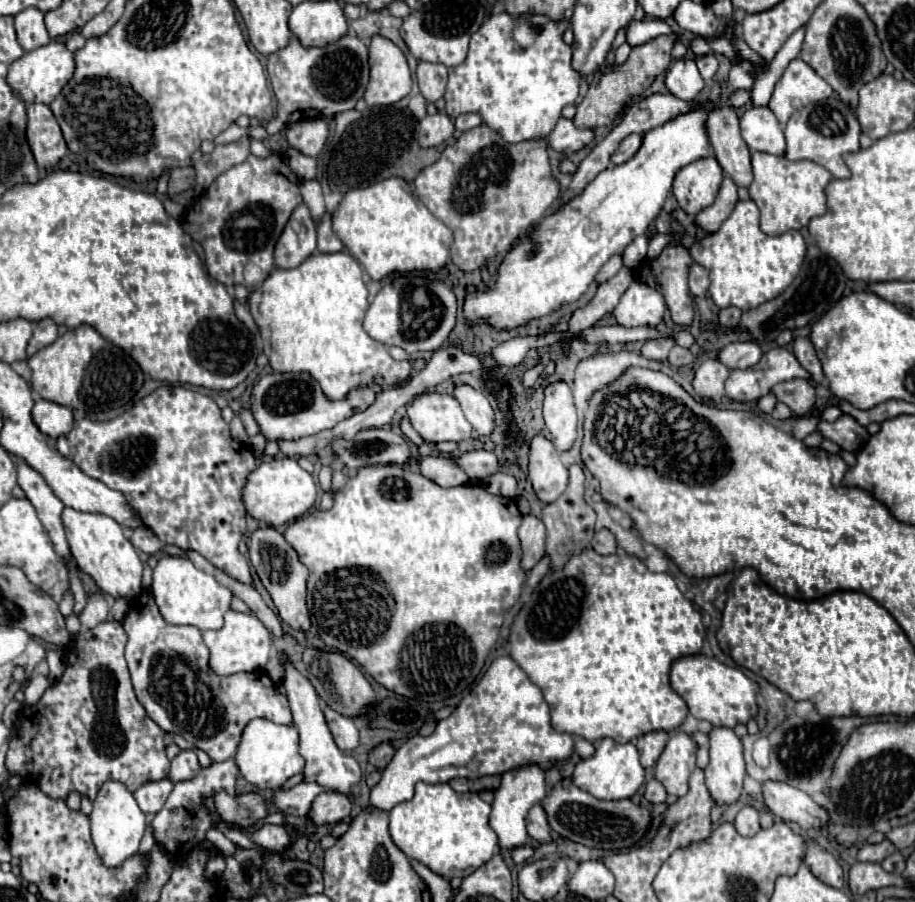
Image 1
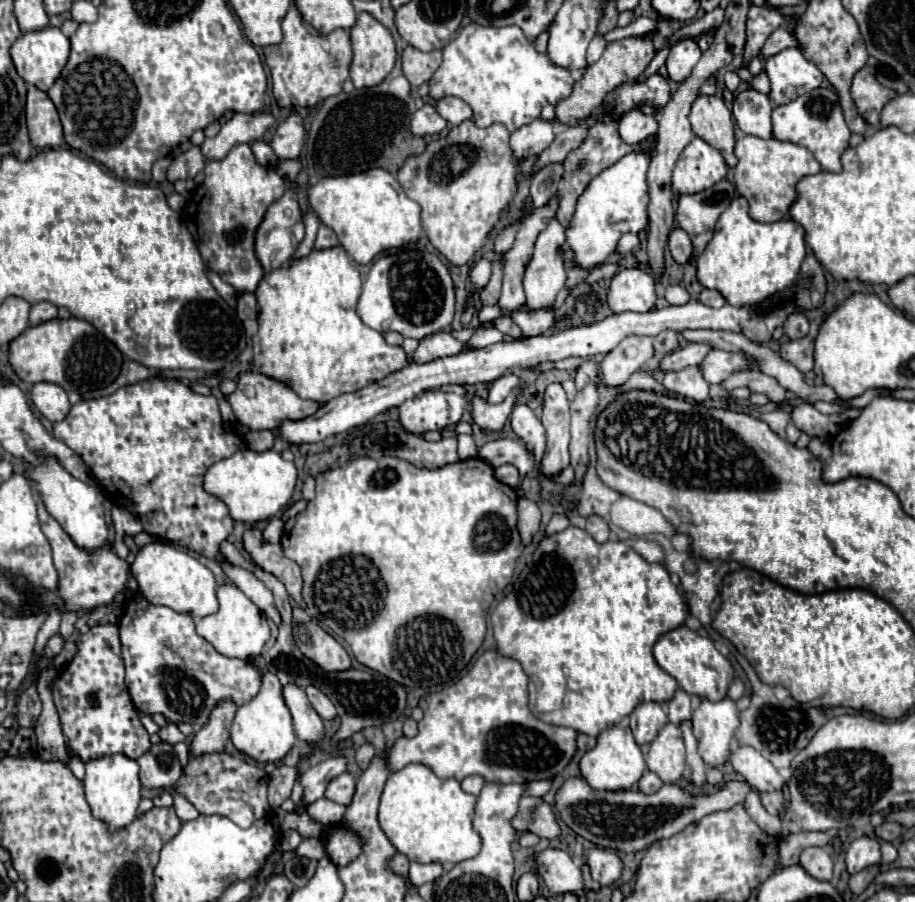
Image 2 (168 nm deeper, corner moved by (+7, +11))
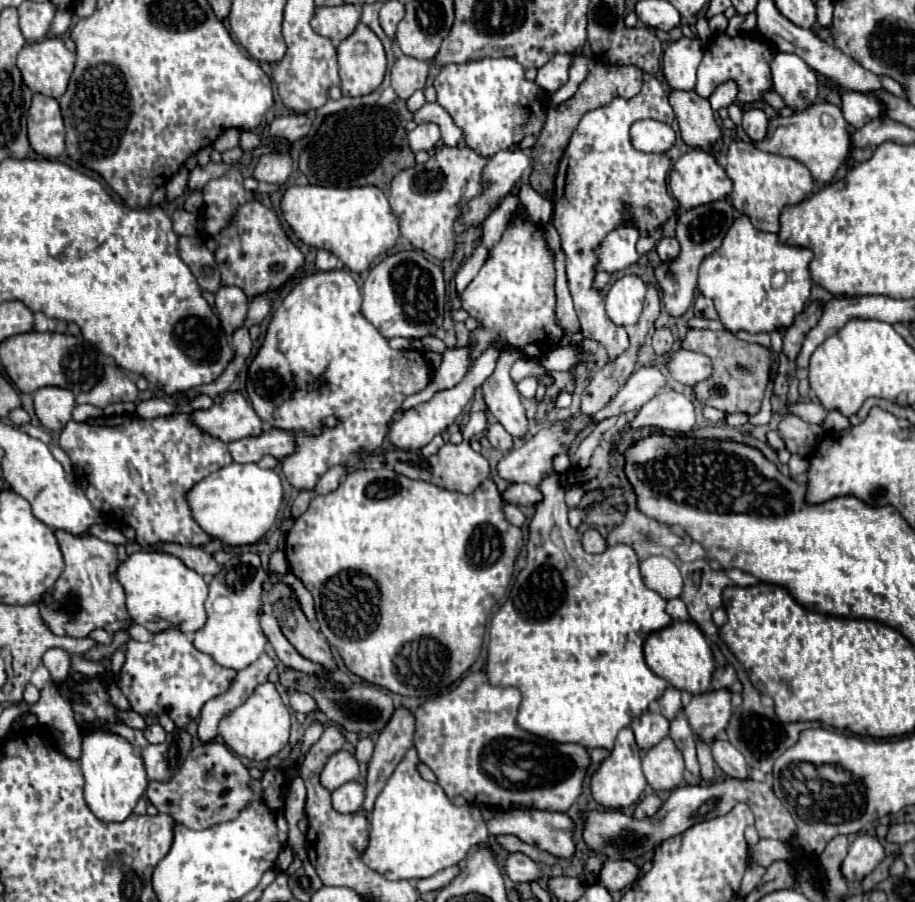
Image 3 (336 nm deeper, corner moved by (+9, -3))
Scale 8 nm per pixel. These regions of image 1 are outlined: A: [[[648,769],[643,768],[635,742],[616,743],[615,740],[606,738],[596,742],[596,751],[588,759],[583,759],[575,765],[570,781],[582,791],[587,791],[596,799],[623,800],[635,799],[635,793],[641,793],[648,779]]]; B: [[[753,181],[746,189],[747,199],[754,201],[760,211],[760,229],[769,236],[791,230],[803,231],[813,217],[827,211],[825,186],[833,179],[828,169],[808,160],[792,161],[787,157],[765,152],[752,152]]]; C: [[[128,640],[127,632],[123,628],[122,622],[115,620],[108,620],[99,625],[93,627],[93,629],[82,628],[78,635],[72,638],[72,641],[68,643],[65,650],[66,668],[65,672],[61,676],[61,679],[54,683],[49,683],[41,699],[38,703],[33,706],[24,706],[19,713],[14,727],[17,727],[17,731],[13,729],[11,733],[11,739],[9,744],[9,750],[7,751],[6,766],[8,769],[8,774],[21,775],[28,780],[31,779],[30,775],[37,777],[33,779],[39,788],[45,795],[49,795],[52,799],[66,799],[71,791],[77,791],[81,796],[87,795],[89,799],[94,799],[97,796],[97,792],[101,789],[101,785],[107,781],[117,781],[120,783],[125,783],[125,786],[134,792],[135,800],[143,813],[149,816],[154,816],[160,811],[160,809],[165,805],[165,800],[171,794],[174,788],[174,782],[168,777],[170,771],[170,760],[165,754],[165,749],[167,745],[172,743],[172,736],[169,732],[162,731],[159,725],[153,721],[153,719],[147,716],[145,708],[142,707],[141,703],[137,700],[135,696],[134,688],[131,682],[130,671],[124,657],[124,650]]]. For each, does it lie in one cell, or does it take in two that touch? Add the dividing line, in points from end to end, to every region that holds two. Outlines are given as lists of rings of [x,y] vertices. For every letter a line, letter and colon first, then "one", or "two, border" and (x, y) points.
A: one
B: one
C: two, border (167, 776), (143, 782), (133, 791)

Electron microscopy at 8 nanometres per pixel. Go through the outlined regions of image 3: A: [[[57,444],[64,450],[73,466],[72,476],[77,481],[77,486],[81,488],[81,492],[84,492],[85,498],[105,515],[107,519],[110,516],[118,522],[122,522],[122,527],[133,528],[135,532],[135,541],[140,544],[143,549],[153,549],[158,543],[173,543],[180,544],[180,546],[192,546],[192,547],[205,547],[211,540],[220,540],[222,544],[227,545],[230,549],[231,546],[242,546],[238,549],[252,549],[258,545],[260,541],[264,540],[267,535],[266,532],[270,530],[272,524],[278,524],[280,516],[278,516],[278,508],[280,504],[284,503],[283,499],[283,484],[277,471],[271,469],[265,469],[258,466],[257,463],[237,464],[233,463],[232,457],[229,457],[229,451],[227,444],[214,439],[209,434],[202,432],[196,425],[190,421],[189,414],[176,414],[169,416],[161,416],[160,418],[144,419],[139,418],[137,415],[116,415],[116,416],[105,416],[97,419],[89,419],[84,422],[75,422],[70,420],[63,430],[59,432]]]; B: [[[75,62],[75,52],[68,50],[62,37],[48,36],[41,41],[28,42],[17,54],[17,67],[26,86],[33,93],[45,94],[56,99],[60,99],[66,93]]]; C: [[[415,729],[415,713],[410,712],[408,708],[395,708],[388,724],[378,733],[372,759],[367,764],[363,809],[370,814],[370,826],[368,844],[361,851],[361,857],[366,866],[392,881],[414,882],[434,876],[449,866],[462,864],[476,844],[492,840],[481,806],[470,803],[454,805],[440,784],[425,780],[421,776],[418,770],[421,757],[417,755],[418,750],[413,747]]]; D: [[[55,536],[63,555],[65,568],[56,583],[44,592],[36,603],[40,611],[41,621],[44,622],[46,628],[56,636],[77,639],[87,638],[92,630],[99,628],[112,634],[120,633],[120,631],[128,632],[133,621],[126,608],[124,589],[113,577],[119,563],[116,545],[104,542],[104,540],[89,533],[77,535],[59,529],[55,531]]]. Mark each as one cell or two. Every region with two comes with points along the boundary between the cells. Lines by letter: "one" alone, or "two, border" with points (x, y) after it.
A: two, border (232, 463), (224, 465), (200, 479), (184, 496), (192, 519), (212, 538)
B: one
C: two, border (412, 746), (385, 781), (373, 801), (370, 813)
D: one

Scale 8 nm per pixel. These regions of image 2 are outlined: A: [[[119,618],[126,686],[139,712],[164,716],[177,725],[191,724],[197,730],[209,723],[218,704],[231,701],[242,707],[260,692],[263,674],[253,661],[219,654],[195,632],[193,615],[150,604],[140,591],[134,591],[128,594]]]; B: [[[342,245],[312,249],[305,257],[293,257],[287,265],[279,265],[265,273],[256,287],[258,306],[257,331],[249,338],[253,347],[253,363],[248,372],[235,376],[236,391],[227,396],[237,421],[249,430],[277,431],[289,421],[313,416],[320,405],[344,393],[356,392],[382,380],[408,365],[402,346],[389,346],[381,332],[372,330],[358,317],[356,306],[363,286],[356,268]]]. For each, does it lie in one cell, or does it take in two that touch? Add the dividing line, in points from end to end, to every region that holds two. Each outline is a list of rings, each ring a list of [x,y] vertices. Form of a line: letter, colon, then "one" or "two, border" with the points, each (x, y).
A: one
B: two, border (251, 367), (253, 370), (284, 380), (301, 397), (314, 399), (321, 404)

